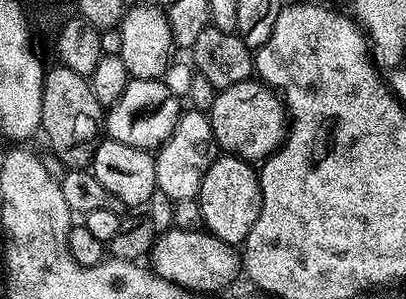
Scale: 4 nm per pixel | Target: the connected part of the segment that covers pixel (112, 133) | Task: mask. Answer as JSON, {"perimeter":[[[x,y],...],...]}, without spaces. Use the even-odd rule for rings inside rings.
{"perimeter":[[[129,77],[122,96],[114,105],[106,110],[106,134],[111,141],[118,144],[130,144],[130,148],[142,148],[152,152],[159,148],[174,132],[174,124],[178,124],[182,113],[181,99],[170,88],[166,88],[163,80],[151,78]]]}

